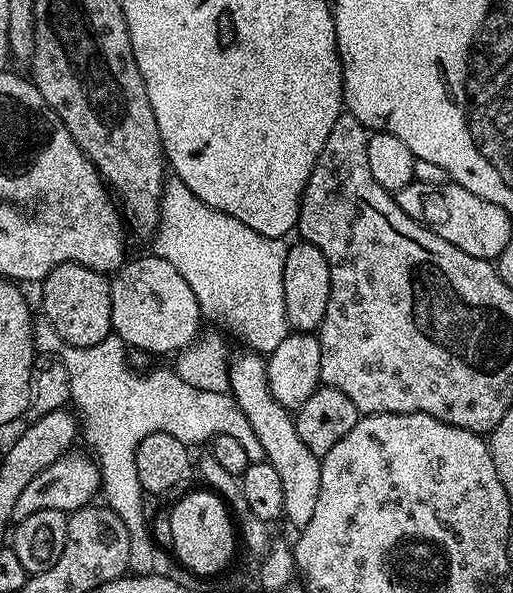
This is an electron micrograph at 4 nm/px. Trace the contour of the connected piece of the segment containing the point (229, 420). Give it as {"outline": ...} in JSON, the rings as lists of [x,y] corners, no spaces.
{"outline":[[[43,315],[37,316],[32,322],[32,343],[39,352],[41,349],[44,355],[60,361],[62,367],[66,367],[66,375],[70,375],[70,401],[73,406],[76,404],[75,410],[83,421],[83,440],[84,437],[88,440],[87,448],[96,466],[100,468],[100,493],[103,504],[114,510],[118,519],[122,519],[122,523],[126,523],[126,531],[130,535],[128,573],[131,576],[150,575],[154,571],[152,561],[162,556],[160,546],[152,540],[149,514],[147,512],[144,514],[145,498],[142,496],[136,470],[136,452],[142,439],[146,439],[146,435],[169,433],[174,435],[174,439],[189,447],[195,447],[199,441],[211,442],[212,438],[218,435],[230,435],[246,450],[249,462],[265,460],[262,444],[259,443],[249,419],[243,414],[243,408],[239,406],[231,392],[202,391],[201,388],[190,387],[189,383],[180,379],[171,368],[152,369],[149,373],[140,374],[138,370],[132,369],[127,355],[124,354],[126,345],[116,335],[109,335],[106,339],[102,339],[102,343],[94,343],[90,347],[74,347],[66,343],[66,339],[58,335],[58,331],[54,331],[54,327]]]}

